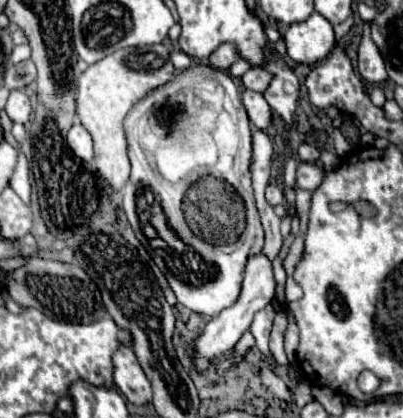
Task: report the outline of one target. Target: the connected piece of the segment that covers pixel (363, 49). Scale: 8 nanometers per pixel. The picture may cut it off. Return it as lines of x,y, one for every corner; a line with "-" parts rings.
370,22
363,24
363,36
361,36
361,44
359,44
357,54
359,54
357,70
365,82
379,84
379,82
387,80
385,62
379,54
379,48
375,46
375,42
371,42

